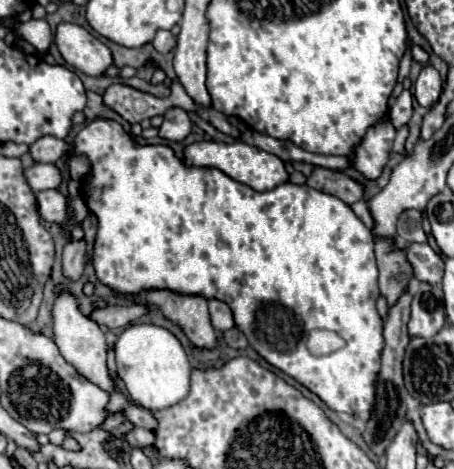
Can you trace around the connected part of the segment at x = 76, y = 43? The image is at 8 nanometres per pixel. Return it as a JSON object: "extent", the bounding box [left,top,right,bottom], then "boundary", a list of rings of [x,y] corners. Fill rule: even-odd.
{"extent":[56,23,114,77],"boundary":[[[60,23],[56,29],[56,45],[64,61],[90,77],[102,77],[114,63],[112,51],[92,37],[84,27],[74,23]]]}

